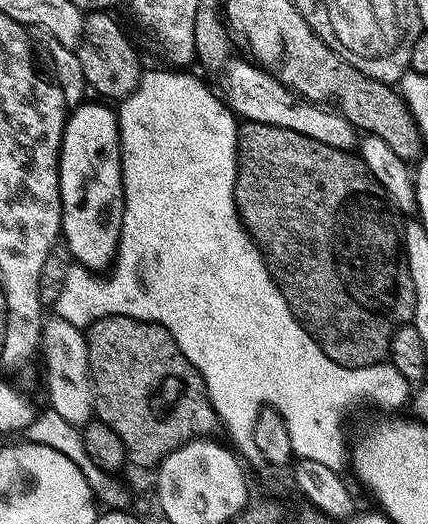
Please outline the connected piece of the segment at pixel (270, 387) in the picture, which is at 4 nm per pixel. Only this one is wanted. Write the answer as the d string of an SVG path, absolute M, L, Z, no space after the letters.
M167 67L156 68L153 72L145 71L140 77L136 89L118 104L118 119L120 122L120 169L124 179L124 225L120 227L120 245L116 248L116 259L107 275L89 272L81 264L72 263L66 274L66 282L62 285L62 294L58 294L54 305L55 315L66 318L73 326L87 329L98 318L107 316L129 316L135 320L148 320L152 324L161 324L178 342L178 350L186 354L193 366L202 374L204 385L208 391L210 402L216 411L217 421L228 431L231 443L241 457L257 455L254 434L254 422L261 408L267 406L284 419L286 430L290 434L292 451L301 460L322 462L322 466L343 469L346 464L346 444L344 448L344 419L355 404L369 400L376 408L394 410L407 405L412 393L412 382L405 378L391 361L375 363L374 366L347 368L330 359L313 340L312 335L301 324L290 322L293 319L286 298L278 290L278 286L268 273L268 265L260 258L256 242L248 234L240 213L236 211L236 130L237 117L231 108L224 103L219 95L216 96L196 76L191 76L188 70L169 70Z

